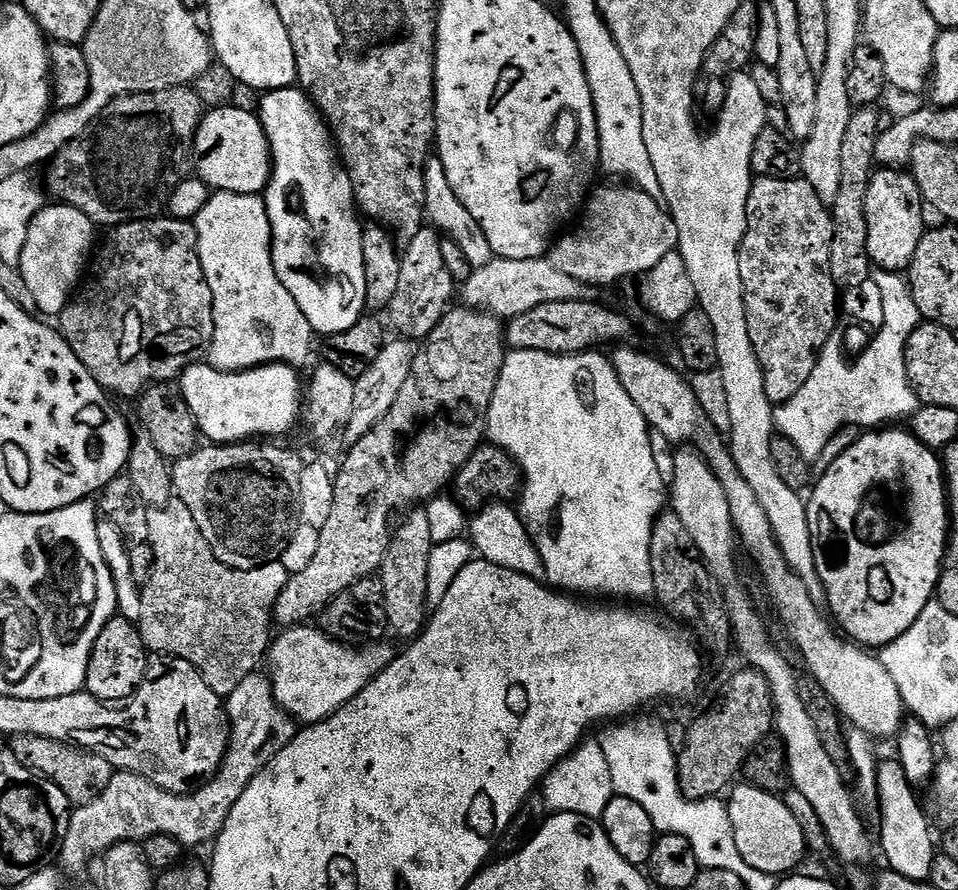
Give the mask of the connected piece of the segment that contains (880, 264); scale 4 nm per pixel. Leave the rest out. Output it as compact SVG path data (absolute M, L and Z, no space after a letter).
M885 167L873 171L870 190L866 190L866 246L869 260L879 271L907 273L926 231L924 212L924 199L911 174Z

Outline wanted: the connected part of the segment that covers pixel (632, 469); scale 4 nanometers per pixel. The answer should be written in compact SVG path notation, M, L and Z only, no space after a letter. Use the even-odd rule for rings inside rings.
M521 348L509 351L504 357L498 386L488 407L486 436L495 447L508 453L520 467L522 487L518 493L518 513L542 558L547 583L565 594L579 594L584 598L617 596L620 599L617 601L620 602L636 602L632 600L644 600L647 596L649 599L654 593L654 578L650 570L650 534L654 522L660 513L665 511L666 486L658 474L658 466L654 466L654 454L650 451L650 429L646 418L642 410L634 406L634 398L630 398L630 394L622 390L622 382L618 382L618 374L612 368L611 359L607 355L599 356L600 354L596 350L581 352L575 356Z

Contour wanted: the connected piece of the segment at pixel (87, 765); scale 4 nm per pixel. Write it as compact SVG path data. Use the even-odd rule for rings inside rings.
M13 736L10 743L14 758L18 758L18 762L26 766L26 770L54 782L54 786L58 786L58 790L62 790L62 794L66 794L66 798L74 806L94 802L94 798L98 798L102 790L110 786L114 769L110 762L106 762L106 758L98 754L87 752L84 748L75 748L73 744L63 744L37 736Z

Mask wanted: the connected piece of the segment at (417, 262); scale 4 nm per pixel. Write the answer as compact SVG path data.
M425 226L414 234L412 241L403 249L400 257L402 275L398 277L398 291L394 294L394 302L390 302L386 313L389 325L397 328L401 337L413 342L423 342L438 326L444 313L449 311L452 300L454 282L450 278L450 270L446 270L446 262L442 258L442 236L435 228Z

